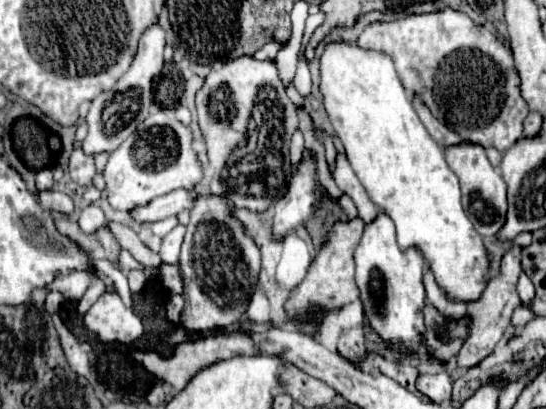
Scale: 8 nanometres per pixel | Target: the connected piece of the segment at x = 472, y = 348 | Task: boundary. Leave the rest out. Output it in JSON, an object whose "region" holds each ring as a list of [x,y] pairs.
{"region":[[[511,245],[507,249],[507,253],[501,259],[501,271],[499,277],[493,277],[487,285],[487,289],[483,291],[483,295],[469,303],[467,307],[467,315],[471,317],[471,331],[467,341],[463,343],[459,355],[457,355],[457,367],[467,371],[471,367],[477,367],[487,355],[491,355],[499,343],[499,339],[505,335],[505,331],[511,325],[511,315],[515,311],[517,305],[521,305],[519,295],[517,295],[517,279],[521,275],[521,247],[519,245]]]}

